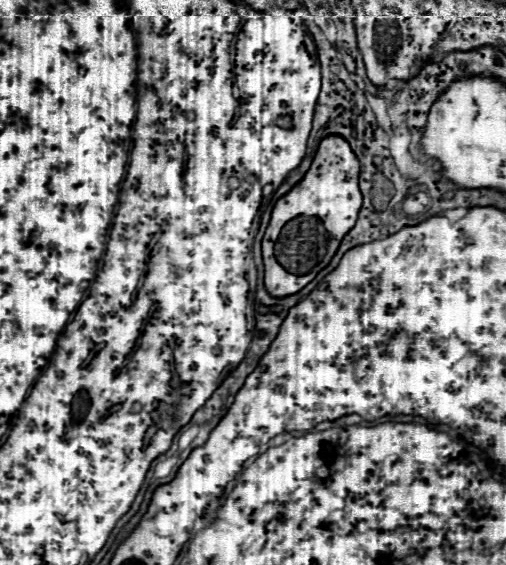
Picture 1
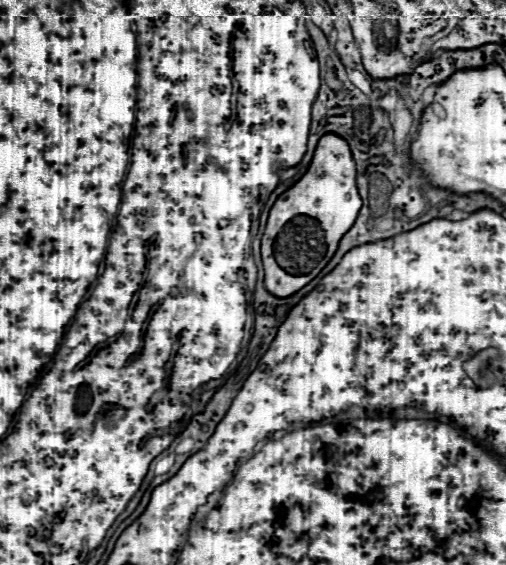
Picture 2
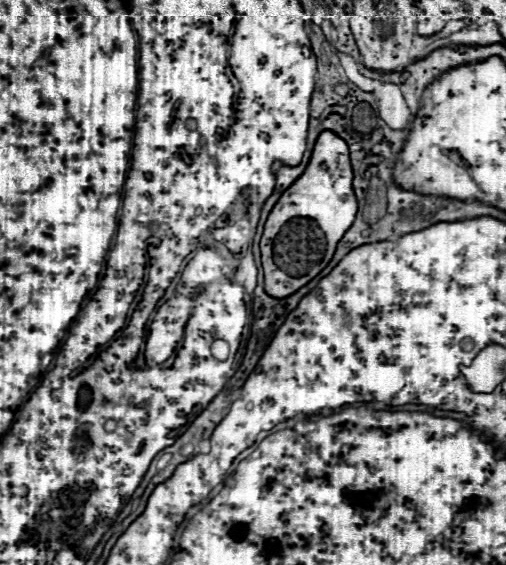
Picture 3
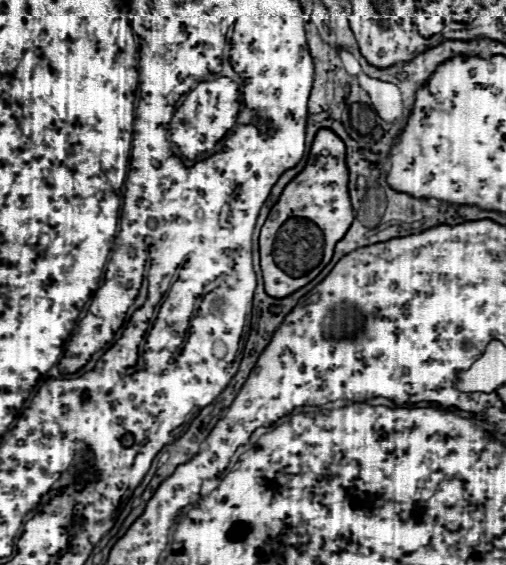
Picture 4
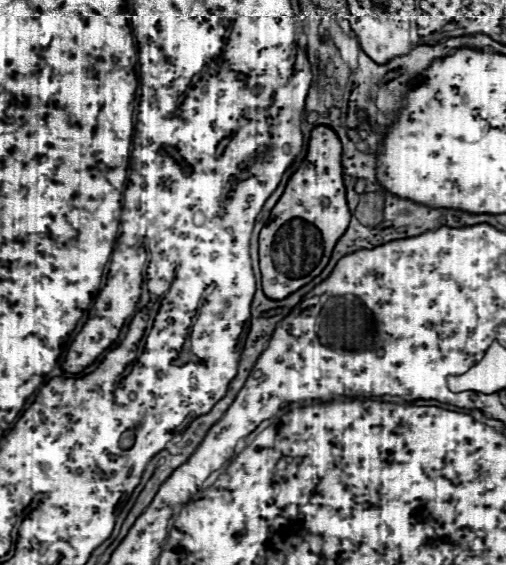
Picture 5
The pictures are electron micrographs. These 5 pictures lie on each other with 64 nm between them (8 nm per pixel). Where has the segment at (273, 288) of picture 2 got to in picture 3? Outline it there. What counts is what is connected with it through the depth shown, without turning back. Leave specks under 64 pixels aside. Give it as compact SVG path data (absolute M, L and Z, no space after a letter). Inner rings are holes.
M322 132L304 174L280 196L270 212L260 240L264 288L270 296L290 296L318 276L336 250L338 240L352 226L358 210L352 192L348 144L334 132Z

